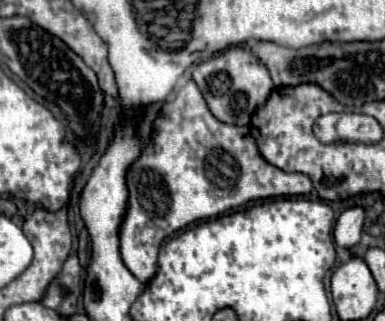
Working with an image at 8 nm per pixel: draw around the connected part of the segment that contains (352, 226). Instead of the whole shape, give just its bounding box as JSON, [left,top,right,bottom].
[334,207,364,247]

